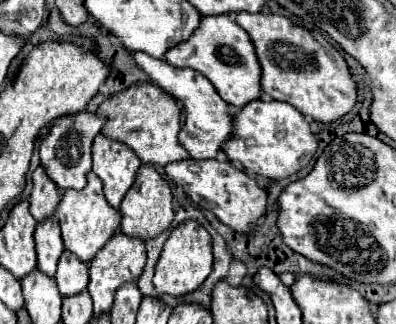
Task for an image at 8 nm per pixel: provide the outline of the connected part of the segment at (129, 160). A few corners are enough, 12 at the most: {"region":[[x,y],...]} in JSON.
{"region":[[102,135],[92,145],[92,171],[118,209],[142,161]]}

